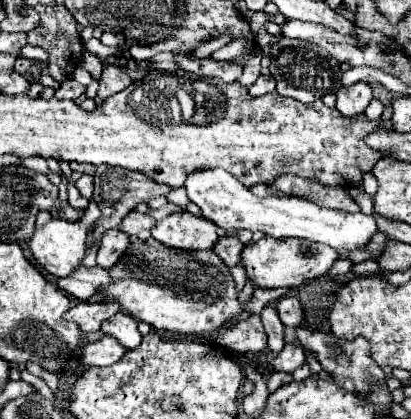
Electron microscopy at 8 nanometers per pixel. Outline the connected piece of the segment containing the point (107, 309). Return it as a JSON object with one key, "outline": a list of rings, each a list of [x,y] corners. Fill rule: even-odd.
{"outline":[[[80,302],[80,304],[72,306],[64,314],[64,318],[76,322],[80,326],[80,330],[84,334],[88,334],[88,332],[98,332],[100,330],[100,324],[104,320],[112,318],[116,312],[120,312],[120,308],[118,308],[116,302],[96,302],[96,304]]]}

